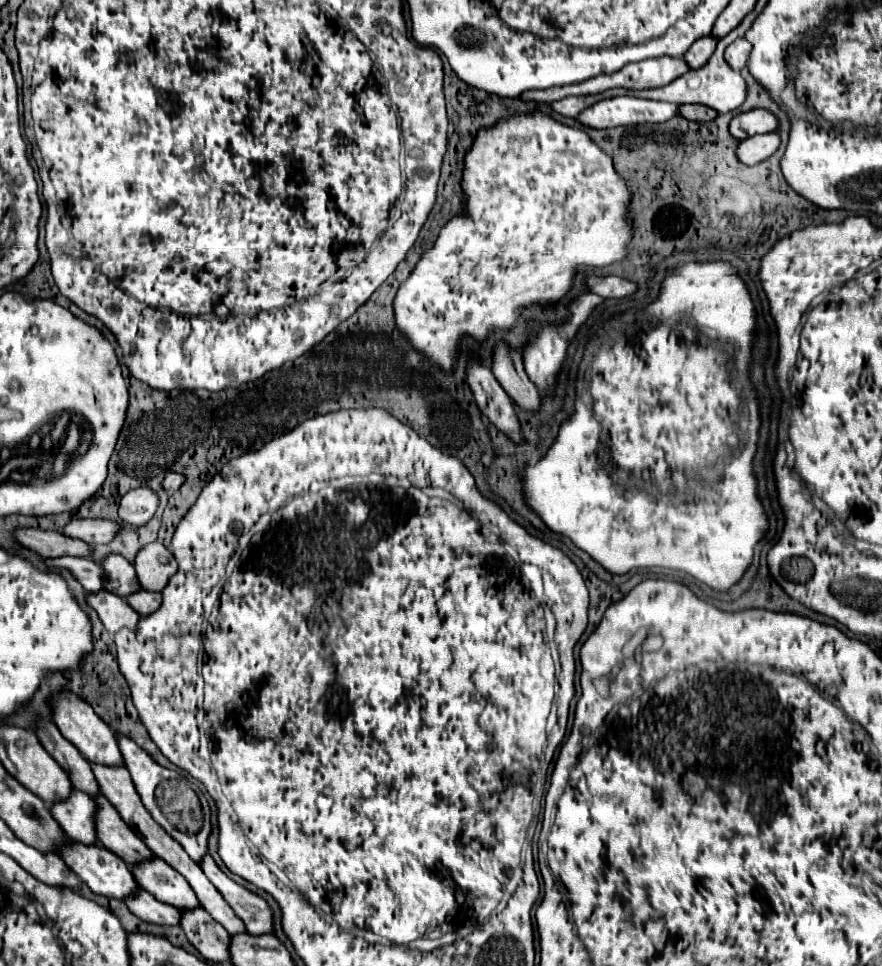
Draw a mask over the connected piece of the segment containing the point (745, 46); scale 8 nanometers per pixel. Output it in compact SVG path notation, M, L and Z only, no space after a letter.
M736 39L732 45L728 45L726 49L726 59L728 59L728 65L736 71L740 71L746 61L748 61L748 55L752 51L752 45L748 39Z

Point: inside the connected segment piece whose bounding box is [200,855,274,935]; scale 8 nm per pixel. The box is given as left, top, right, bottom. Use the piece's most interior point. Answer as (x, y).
(253, 910)

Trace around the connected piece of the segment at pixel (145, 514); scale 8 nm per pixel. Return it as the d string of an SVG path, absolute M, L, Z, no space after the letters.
M138 487L128 491L120 501L120 519L126 525L146 525L158 509L158 493L150 487Z

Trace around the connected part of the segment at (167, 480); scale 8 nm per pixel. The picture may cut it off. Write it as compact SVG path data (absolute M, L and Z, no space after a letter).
M168 473L166 477L164 477L164 489L168 489L168 491L176 491L182 483L184 483L184 475L182 473Z

